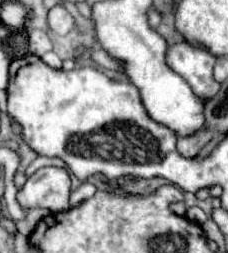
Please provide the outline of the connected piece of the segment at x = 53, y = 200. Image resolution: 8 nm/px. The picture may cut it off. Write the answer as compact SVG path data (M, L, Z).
M42 167L30 175L24 187L18 189L16 201L24 211L42 207L50 213L62 213L70 209L72 181L70 173L60 167Z

